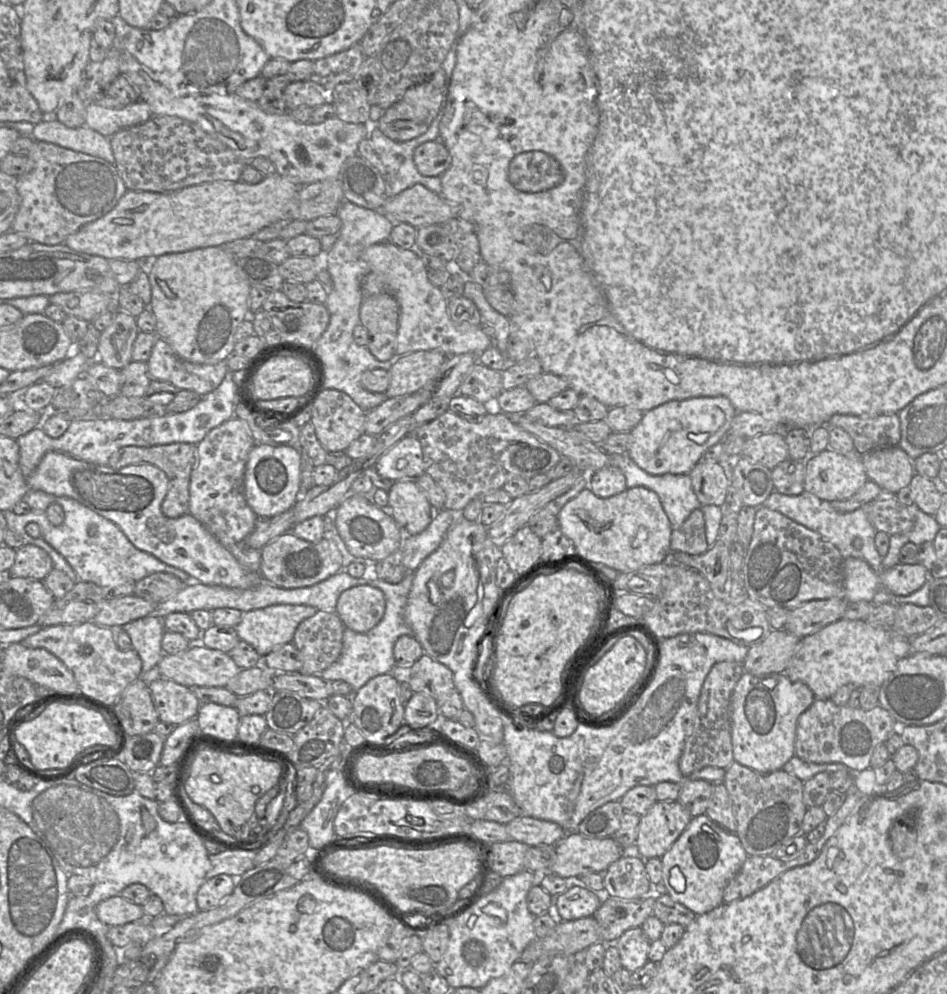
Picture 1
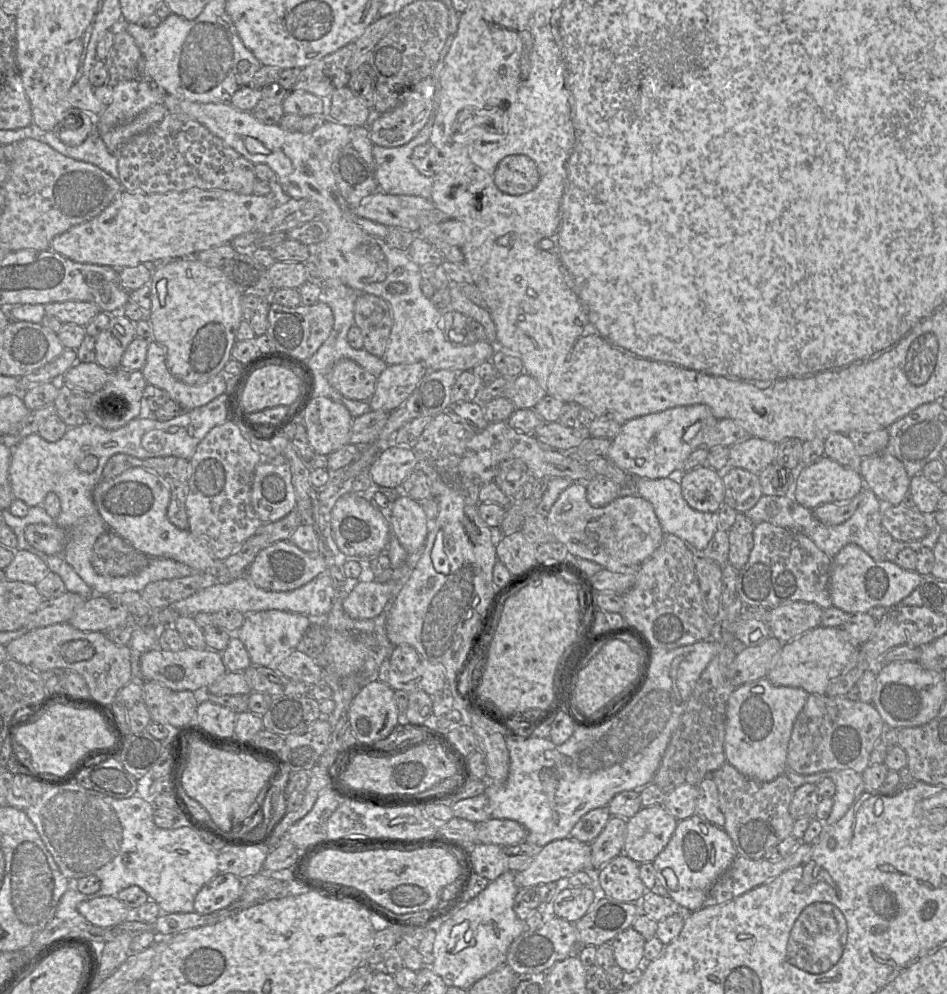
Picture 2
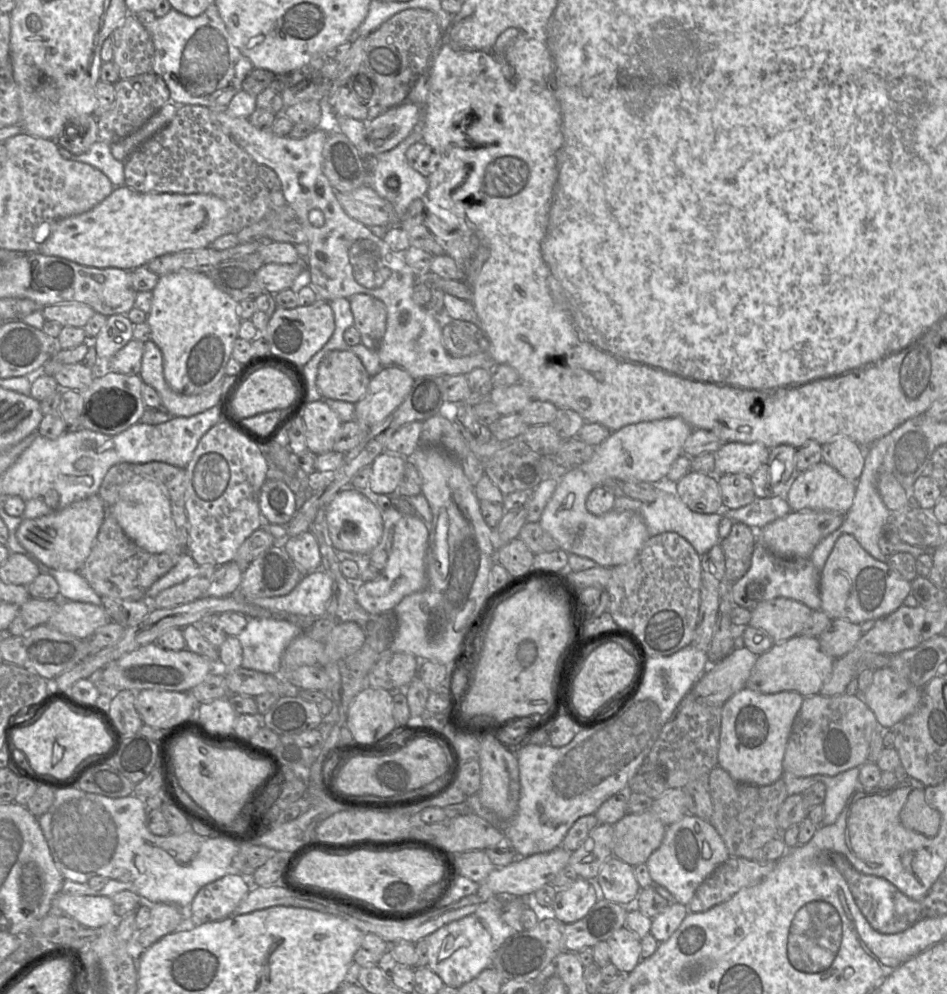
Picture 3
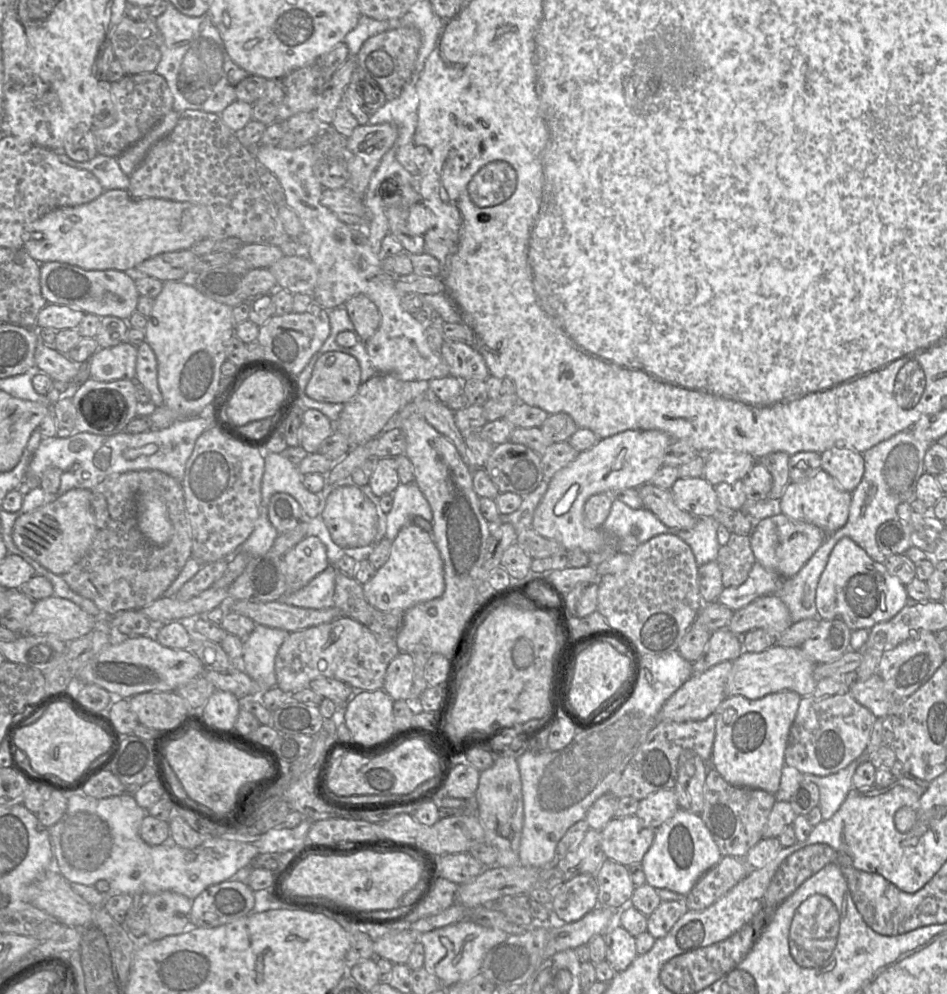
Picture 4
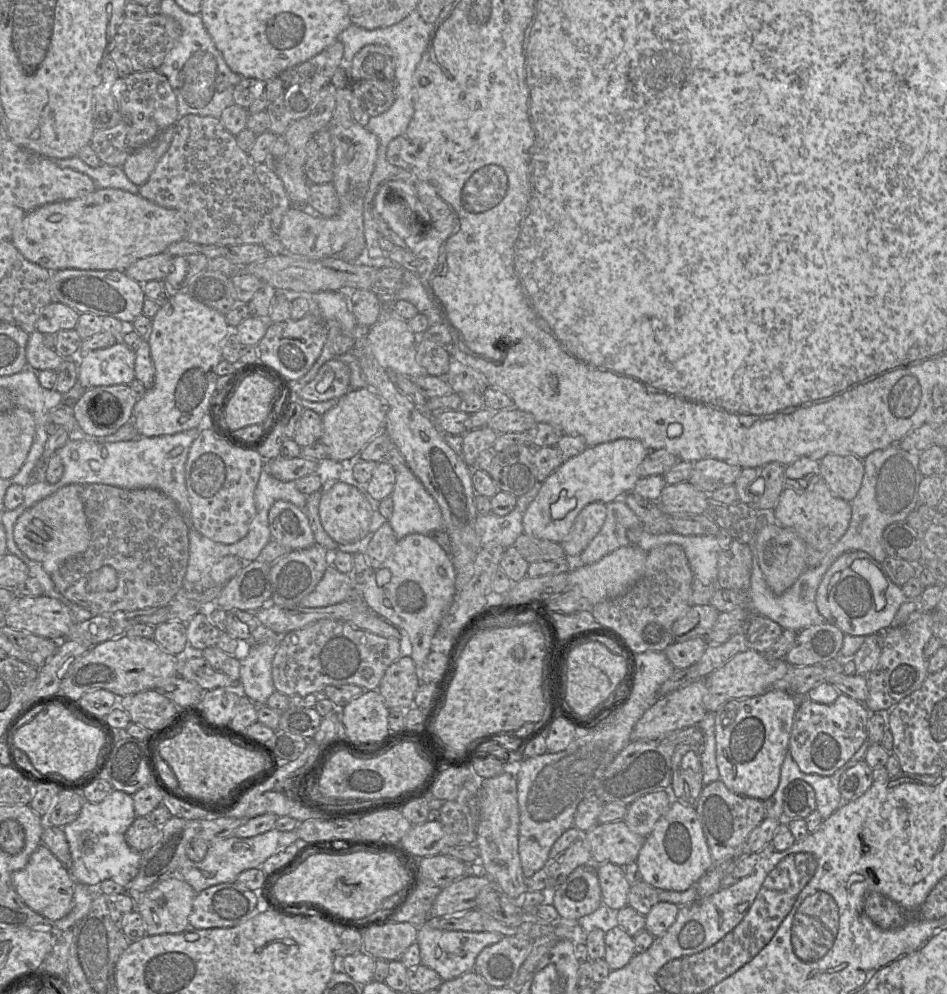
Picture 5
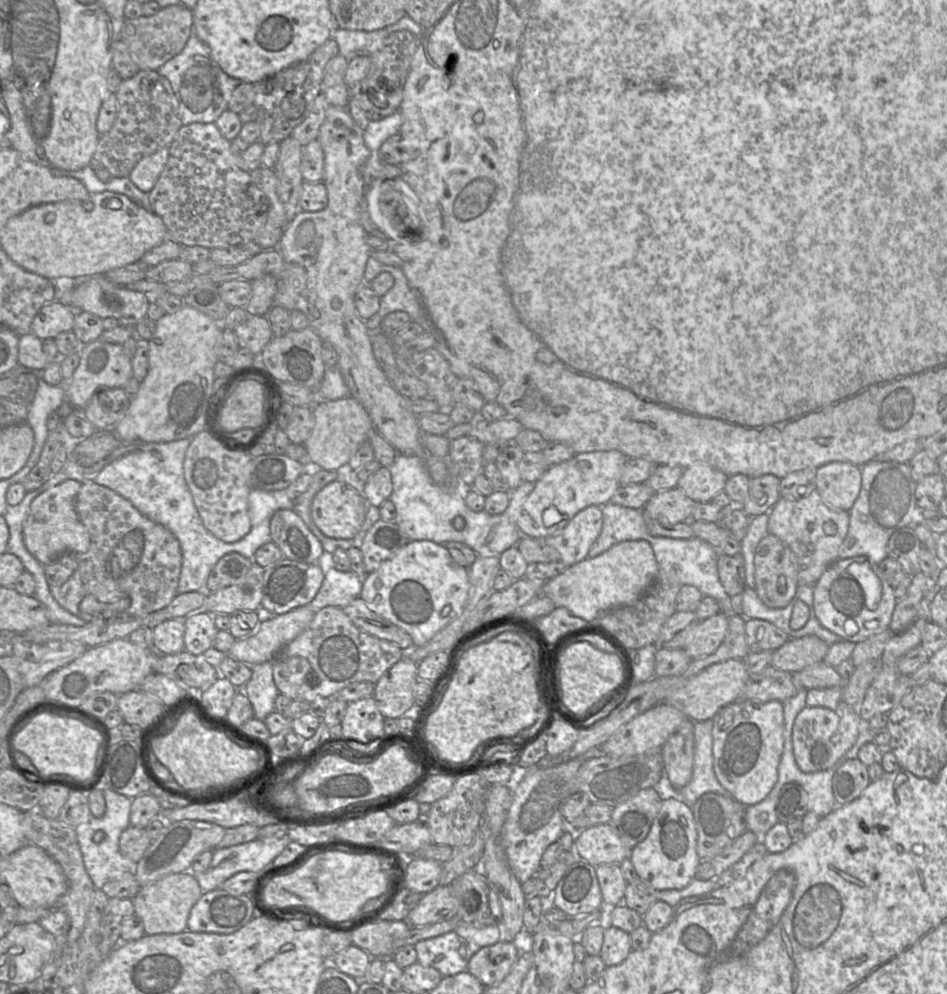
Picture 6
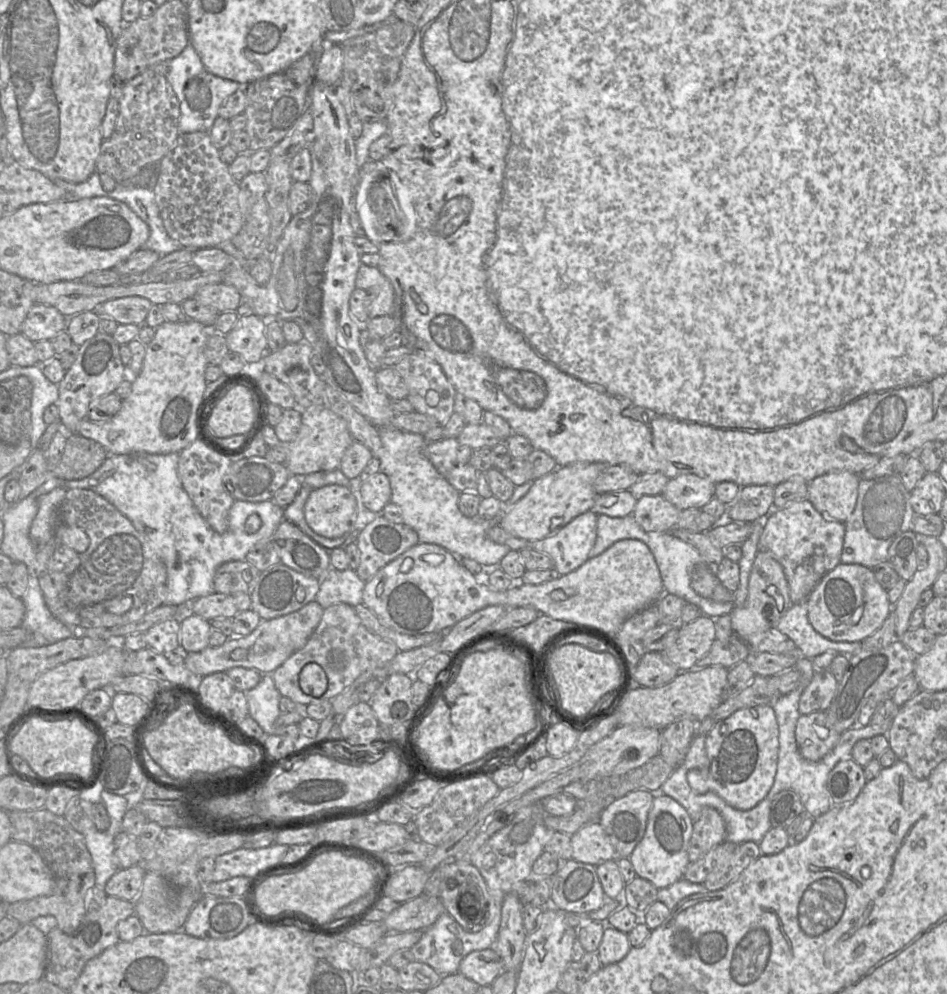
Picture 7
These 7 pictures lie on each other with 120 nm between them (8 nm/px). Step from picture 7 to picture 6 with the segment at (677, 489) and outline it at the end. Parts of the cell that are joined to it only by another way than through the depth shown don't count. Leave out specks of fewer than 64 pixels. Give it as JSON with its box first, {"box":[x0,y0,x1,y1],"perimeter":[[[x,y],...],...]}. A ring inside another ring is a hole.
{"box":[678,464,728,503],"perimeter":[[[695,464],[683,470],[678,486],[685,494],[696,503],[712,502],[713,498],[724,491],[728,476],[708,464]]]}

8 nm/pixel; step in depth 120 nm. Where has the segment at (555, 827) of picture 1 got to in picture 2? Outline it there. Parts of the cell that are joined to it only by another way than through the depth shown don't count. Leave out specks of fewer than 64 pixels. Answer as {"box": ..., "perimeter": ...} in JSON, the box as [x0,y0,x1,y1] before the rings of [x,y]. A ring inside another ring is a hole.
{"box":[475,818,527,846],"perimeter":[[[492,818],[475,824],[478,843],[510,846],[526,842],[527,830],[515,820]]]}

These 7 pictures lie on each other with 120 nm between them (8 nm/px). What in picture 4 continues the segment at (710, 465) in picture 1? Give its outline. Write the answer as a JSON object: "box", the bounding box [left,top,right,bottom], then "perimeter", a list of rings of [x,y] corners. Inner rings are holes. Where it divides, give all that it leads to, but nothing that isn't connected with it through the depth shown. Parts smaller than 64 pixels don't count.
{"box":[670,477,720,518],"perimeter":[[[703,477],[678,478],[670,491],[676,505],[697,518],[712,517],[720,507],[715,487]]]}

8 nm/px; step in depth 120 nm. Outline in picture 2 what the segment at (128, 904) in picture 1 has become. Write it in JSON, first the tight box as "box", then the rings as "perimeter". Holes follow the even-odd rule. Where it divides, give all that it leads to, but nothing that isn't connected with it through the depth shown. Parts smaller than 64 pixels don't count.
{"box":[77,895,136,927],"perimeter":[[[110,895],[82,901],[77,910],[94,925],[111,927],[129,920],[136,909],[129,908],[115,895]]]}

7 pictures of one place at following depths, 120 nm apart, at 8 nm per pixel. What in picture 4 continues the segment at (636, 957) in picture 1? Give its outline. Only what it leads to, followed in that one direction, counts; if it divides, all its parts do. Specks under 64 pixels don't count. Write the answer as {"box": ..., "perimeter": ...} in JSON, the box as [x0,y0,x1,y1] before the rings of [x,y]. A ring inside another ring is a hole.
{"box":[604,925,638,973],"perimeter":[[[621,925],[604,934],[606,961],[616,973],[626,970],[638,956],[636,937]]]}

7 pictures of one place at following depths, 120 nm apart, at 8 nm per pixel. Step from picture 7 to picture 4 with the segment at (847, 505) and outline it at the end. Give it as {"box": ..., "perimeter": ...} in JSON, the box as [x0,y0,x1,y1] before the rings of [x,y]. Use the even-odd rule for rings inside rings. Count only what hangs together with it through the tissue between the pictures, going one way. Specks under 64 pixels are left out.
{"box":[821,446,864,493],"perimeter":[[[834,446],[821,455],[821,469],[845,491],[852,493],[864,474],[862,453],[846,446]]]}

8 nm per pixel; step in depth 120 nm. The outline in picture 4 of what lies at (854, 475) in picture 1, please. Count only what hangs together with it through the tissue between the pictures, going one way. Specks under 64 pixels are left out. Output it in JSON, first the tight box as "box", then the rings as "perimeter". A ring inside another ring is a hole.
{"box":[777,469,851,536],"perimeter":[[[820,469],[803,482],[789,482],[777,502],[777,508],[787,517],[813,524],[830,536],[846,524],[851,501],[851,493],[843,490],[827,472]]]}

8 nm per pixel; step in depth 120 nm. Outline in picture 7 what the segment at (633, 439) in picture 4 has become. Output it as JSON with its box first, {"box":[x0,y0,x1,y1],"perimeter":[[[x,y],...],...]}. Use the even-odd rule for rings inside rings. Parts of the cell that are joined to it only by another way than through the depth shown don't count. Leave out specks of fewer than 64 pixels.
{"box":[497,462,604,541],"perimeter":[[[577,462],[566,466],[558,466],[554,471],[533,481],[528,493],[520,499],[511,509],[504,509],[502,504],[501,515],[497,523],[508,533],[529,541],[541,540],[558,532],[575,517],[591,510],[597,494],[594,481],[602,472],[604,463]]]}

